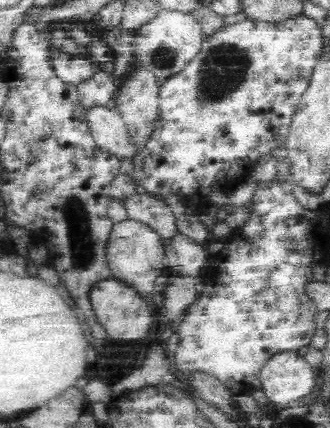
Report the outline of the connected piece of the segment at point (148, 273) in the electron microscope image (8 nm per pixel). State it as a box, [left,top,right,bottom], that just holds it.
[105,218,166,299]

